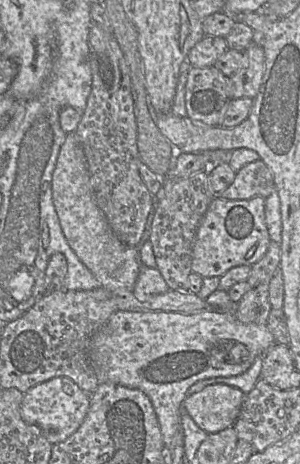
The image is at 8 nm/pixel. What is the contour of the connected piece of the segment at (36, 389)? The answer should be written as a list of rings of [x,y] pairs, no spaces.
[[[55,377],[29,389],[22,398],[21,418],[40,429],[55,445],[68,439],[82,424],[90,406],[90,395],[68,377]]]

